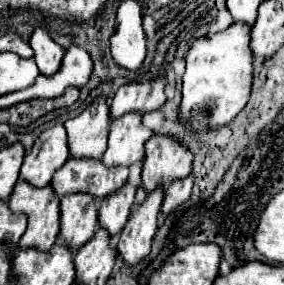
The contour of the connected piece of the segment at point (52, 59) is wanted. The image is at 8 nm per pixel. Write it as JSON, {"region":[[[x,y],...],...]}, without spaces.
{"region":[[[34,28],[32,36],[30,36],[30,48],[34,50],[34,60],[38,64],[40,74],[50,76],[54,72],[58,72],[62,56],[64,56],[64,48],[58,46],[46,30],[42,28]]]}

